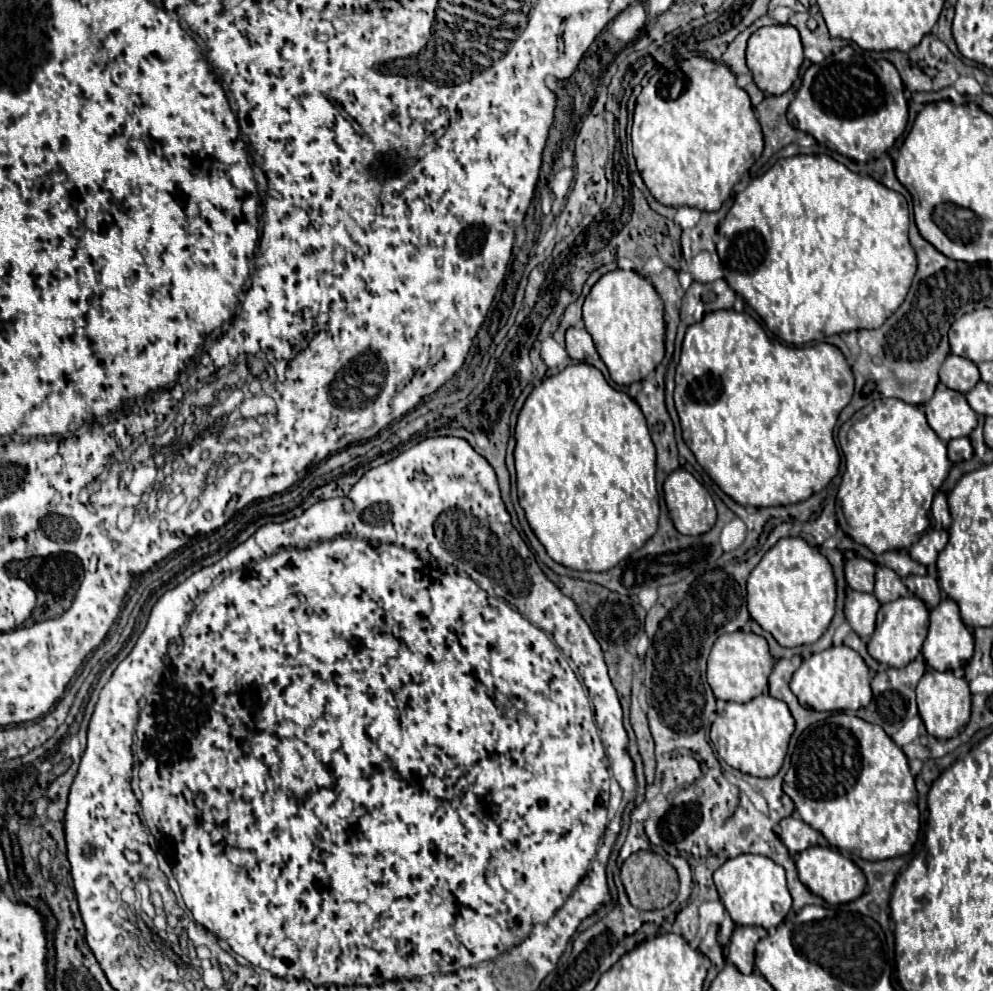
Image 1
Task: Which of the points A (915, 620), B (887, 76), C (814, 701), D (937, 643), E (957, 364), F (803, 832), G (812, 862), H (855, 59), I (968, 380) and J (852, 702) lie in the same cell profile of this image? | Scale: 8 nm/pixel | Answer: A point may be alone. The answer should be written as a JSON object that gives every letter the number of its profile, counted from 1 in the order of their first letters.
{"A":1,"B":2,"C":3,"D":4,"E":5,"F":6,"G":7,"H":2,"I":5,"J":3}

